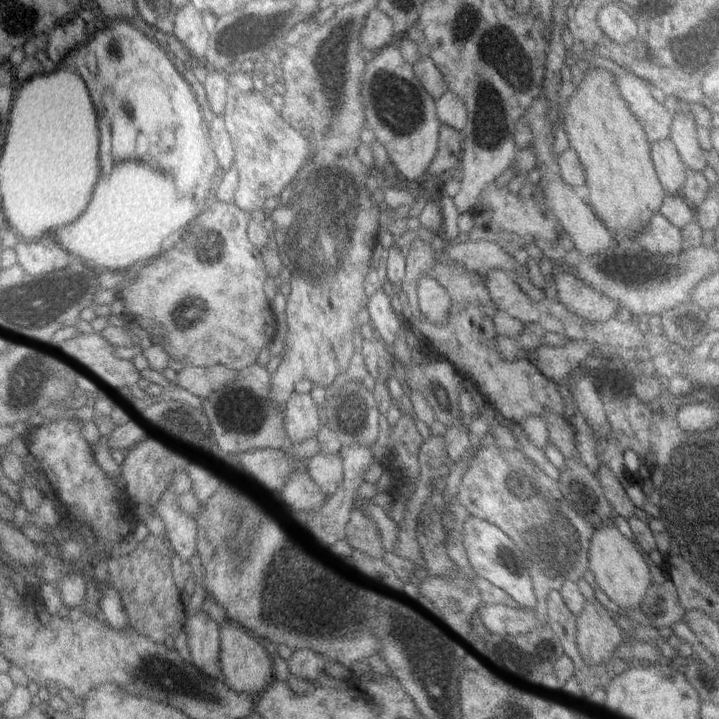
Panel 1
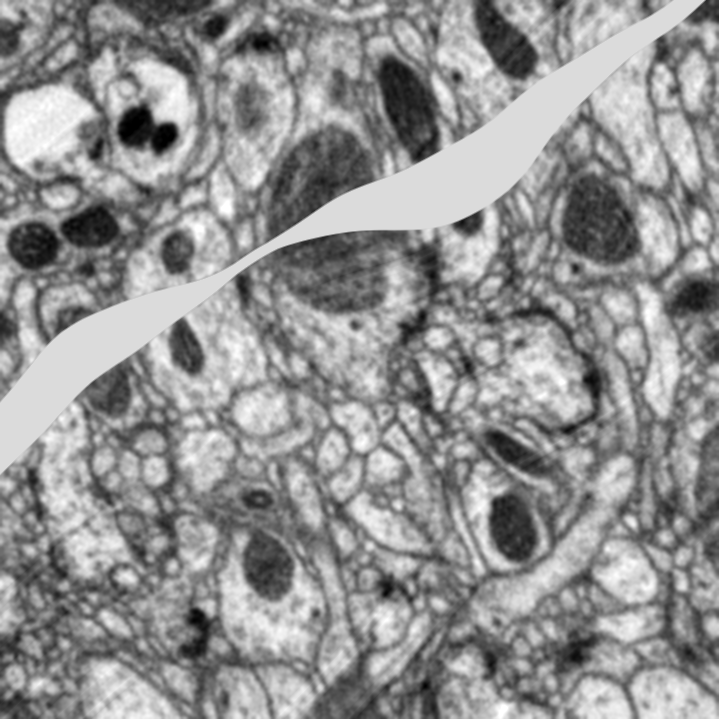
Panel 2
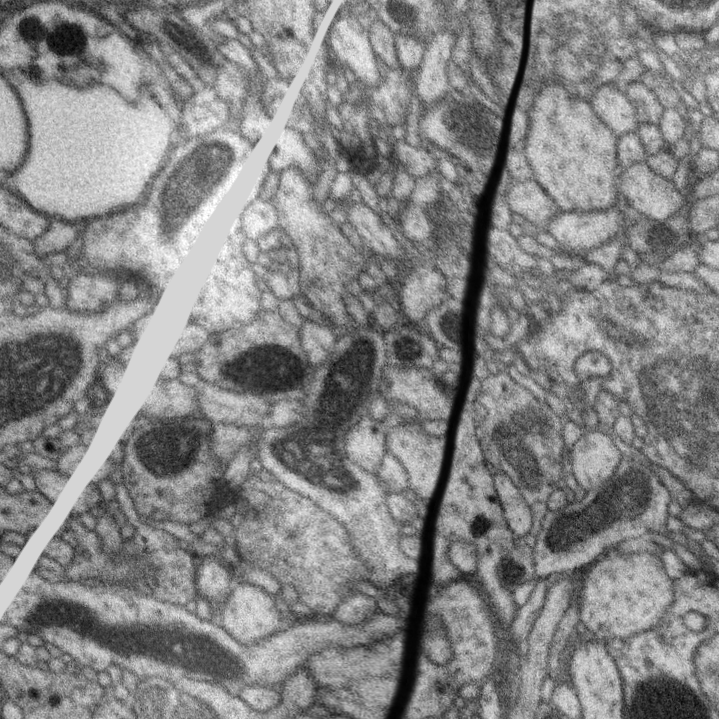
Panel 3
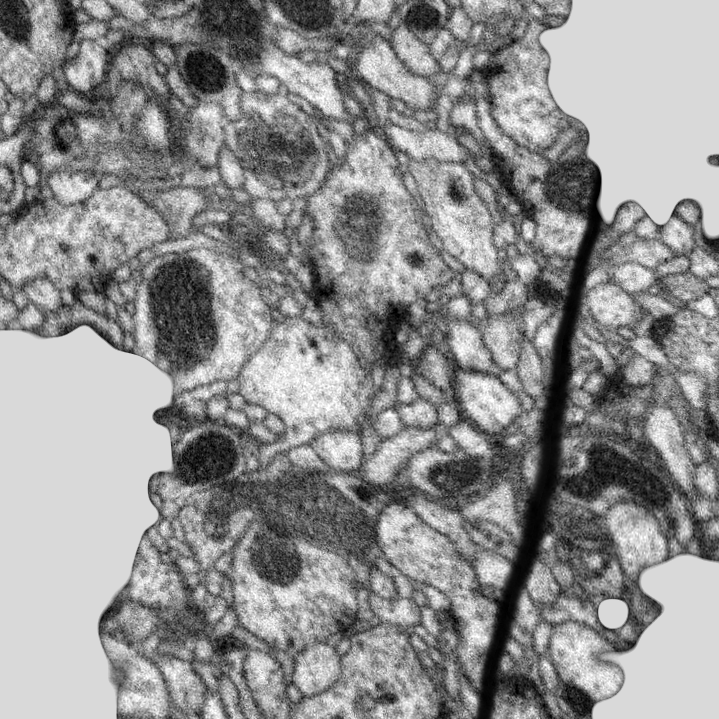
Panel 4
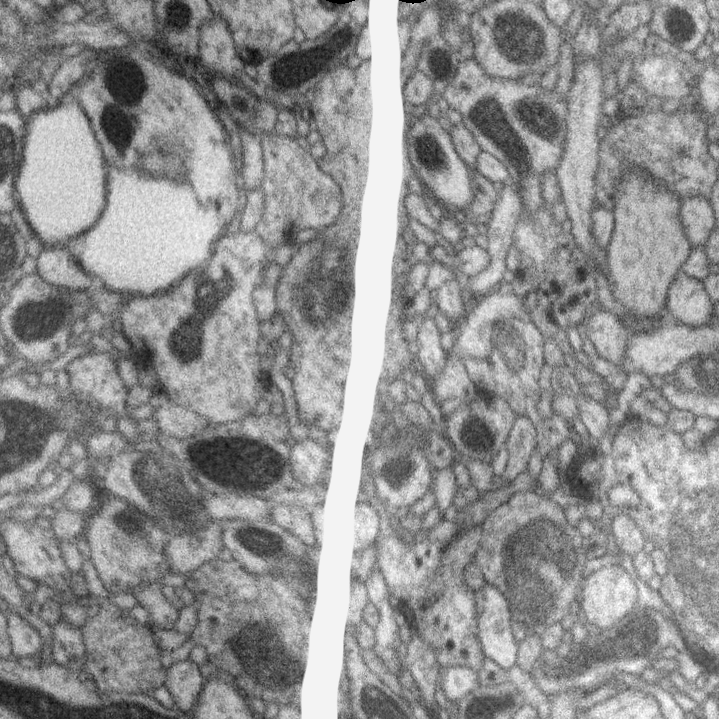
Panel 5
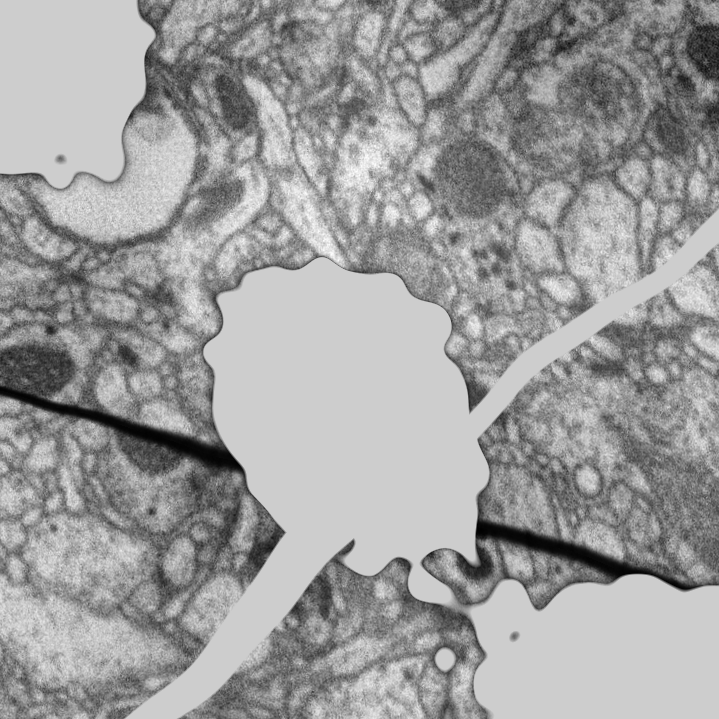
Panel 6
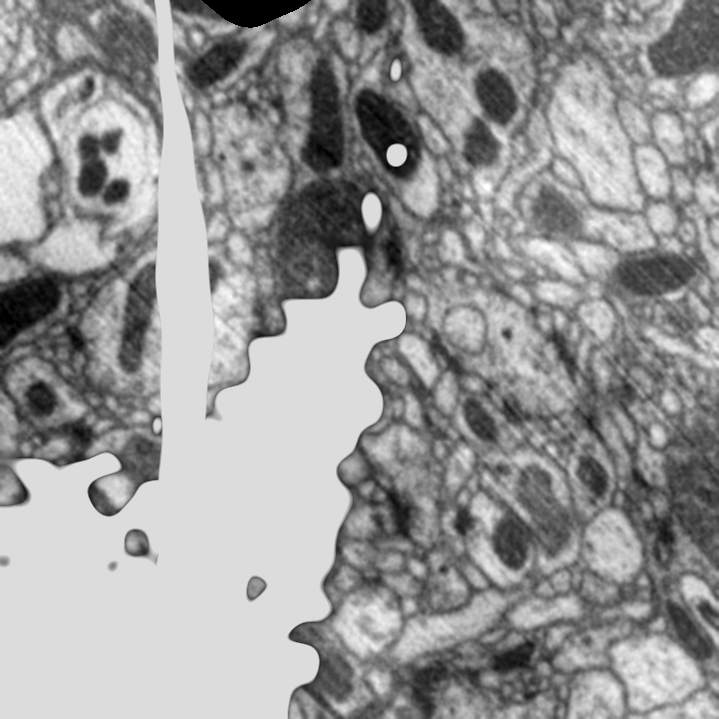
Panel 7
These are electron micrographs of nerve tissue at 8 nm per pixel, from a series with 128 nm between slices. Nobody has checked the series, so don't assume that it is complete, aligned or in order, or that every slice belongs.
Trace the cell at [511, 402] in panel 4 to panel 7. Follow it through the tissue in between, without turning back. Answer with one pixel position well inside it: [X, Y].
[414, 351]

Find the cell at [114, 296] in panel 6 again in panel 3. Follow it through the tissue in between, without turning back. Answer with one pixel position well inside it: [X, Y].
[91, 293]

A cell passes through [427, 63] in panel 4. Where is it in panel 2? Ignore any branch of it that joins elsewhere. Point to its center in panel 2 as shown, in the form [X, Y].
[410, 42]

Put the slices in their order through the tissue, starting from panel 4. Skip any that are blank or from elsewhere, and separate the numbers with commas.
4, 2, 7, 1, 5, 3, 6

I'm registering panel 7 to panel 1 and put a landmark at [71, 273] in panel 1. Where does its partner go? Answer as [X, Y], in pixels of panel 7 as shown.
[29, 287]

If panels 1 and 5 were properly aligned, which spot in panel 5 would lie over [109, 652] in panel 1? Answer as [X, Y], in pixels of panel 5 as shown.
[78, 706]

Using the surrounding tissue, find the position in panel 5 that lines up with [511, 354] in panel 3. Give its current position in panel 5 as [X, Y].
[540, 473]

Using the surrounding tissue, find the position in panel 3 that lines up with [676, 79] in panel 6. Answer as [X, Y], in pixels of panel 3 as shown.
[647, 24]

